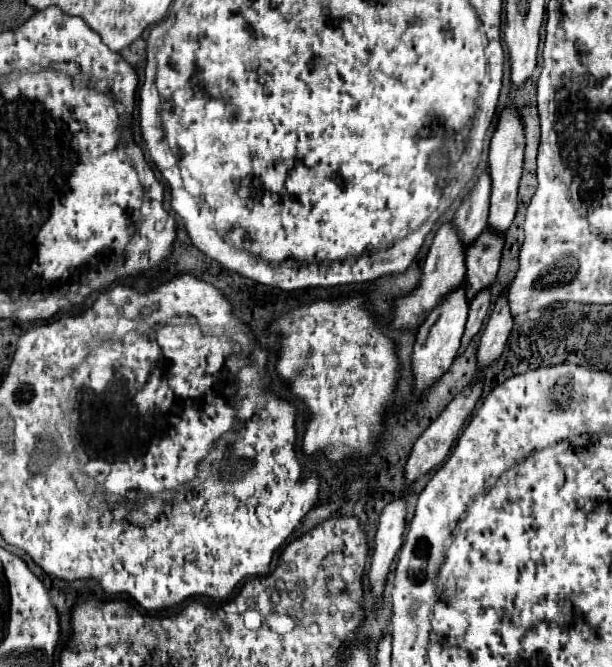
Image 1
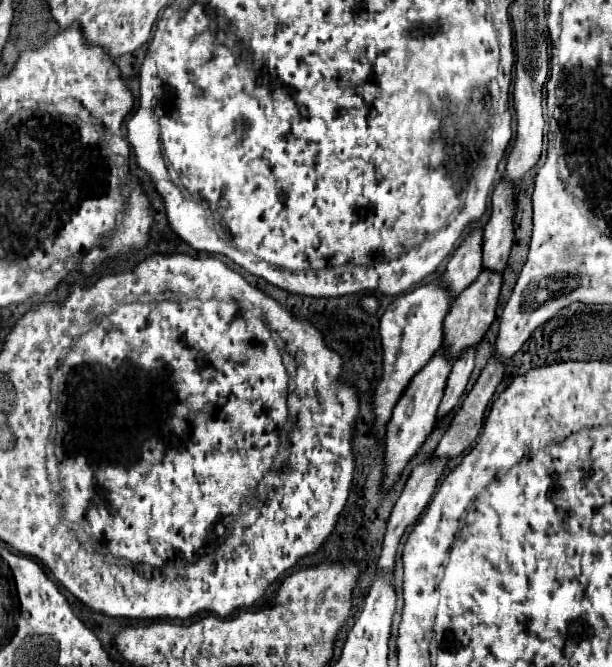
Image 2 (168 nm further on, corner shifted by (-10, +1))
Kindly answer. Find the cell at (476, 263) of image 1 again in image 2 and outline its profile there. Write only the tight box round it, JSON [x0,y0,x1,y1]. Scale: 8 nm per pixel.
[442,271,502,359]

